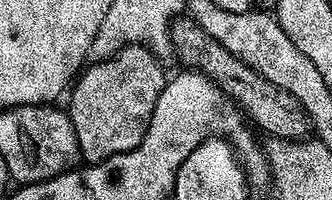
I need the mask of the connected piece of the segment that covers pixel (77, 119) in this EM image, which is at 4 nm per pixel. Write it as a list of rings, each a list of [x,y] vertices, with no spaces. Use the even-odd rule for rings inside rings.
[[[141,45],[127,47],[91,66],[76,78],[69,91],[71,124],[77,133],[82,162],[87,165],[133,151],[137,145],[141,145],[149,129],[157,97],[161,97],[168,81],[158,58]]]

